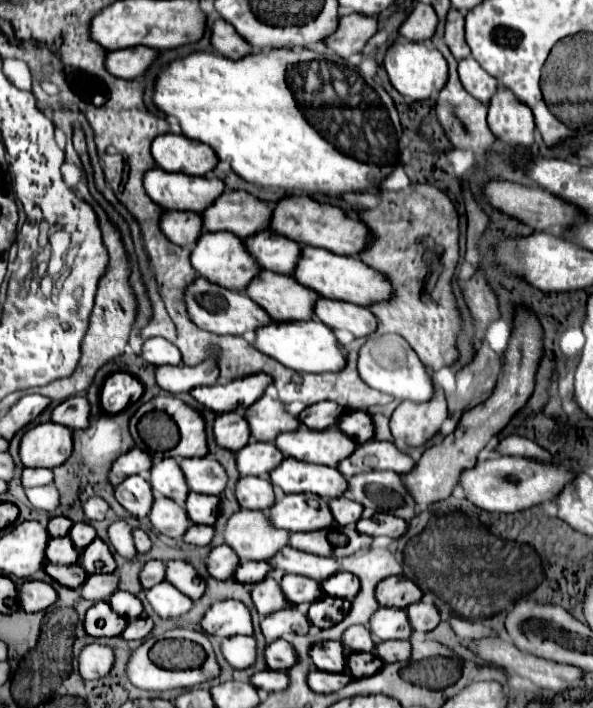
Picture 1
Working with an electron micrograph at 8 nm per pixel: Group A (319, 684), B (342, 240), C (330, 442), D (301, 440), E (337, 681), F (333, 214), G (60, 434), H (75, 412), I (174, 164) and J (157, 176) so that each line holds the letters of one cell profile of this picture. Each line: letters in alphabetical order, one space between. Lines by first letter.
A E
B F
C D
G
H
I
J

